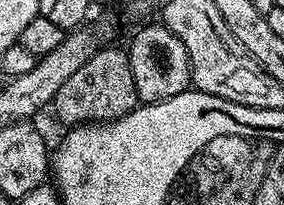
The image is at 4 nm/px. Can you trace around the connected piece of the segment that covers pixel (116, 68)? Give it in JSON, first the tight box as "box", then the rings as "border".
{"box":[53,44,140,127],"border":[[[108,44],[99,50],[61,88],[57,88],[53,111],[64,122],[64,127],[82,126],[89,122],[114,122],[140,105],[137,84],[133,84],[133,68],[129,68],[126,49],[118,50],[115,44]]]}

